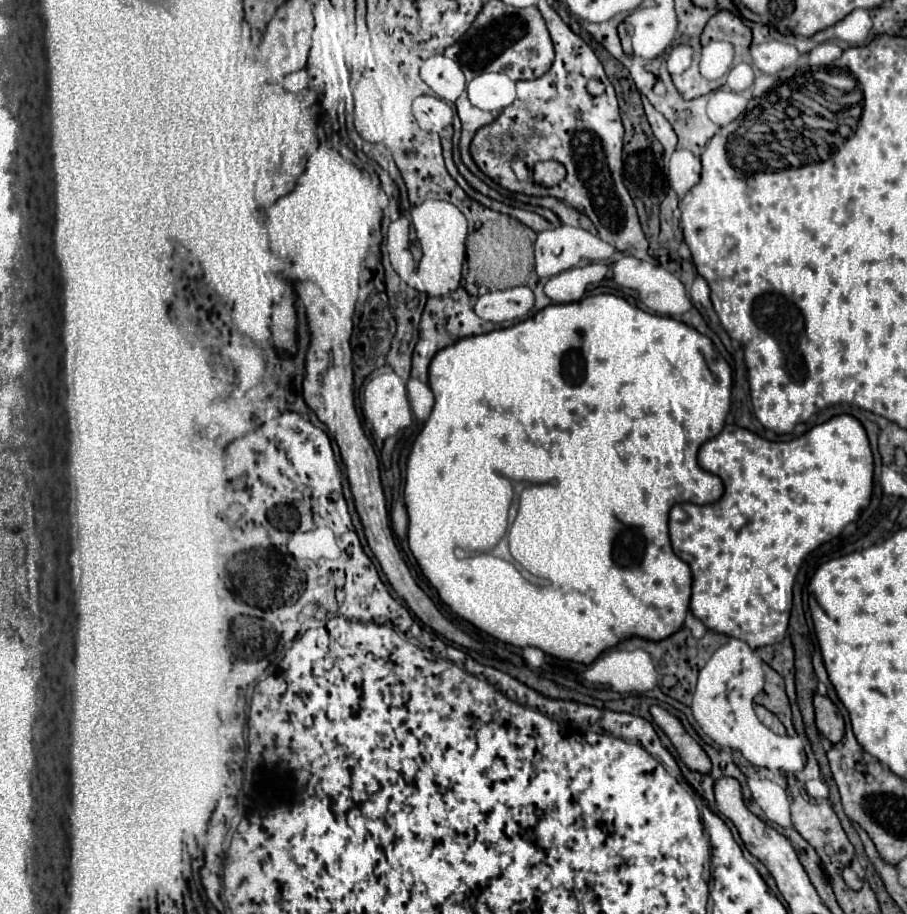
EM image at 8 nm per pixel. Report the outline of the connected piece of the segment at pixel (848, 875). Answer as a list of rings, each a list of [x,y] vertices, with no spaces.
[[[845,867],[845,869],[843,869],[843,879],[845,879],[845,883],[847,883],[851,889],[861,889],[861,885],[863,885],[863,879],[861,879],[851,867]]]

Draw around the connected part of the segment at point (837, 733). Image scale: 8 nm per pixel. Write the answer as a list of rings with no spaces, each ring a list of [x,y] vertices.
[[[815,695],[815,721],[819,733],[829,739],[831,743],[839,743],[845,735],[845,723],[839,715],[837,707],[831,703],[831,699],[823,695]]]

